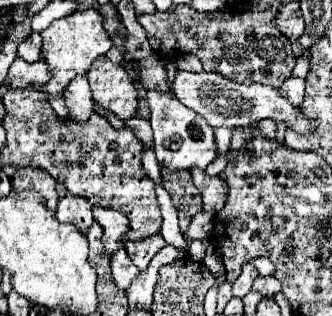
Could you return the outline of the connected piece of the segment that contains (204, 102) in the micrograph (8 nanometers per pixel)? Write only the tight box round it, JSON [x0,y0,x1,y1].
[174,70,312,134]

